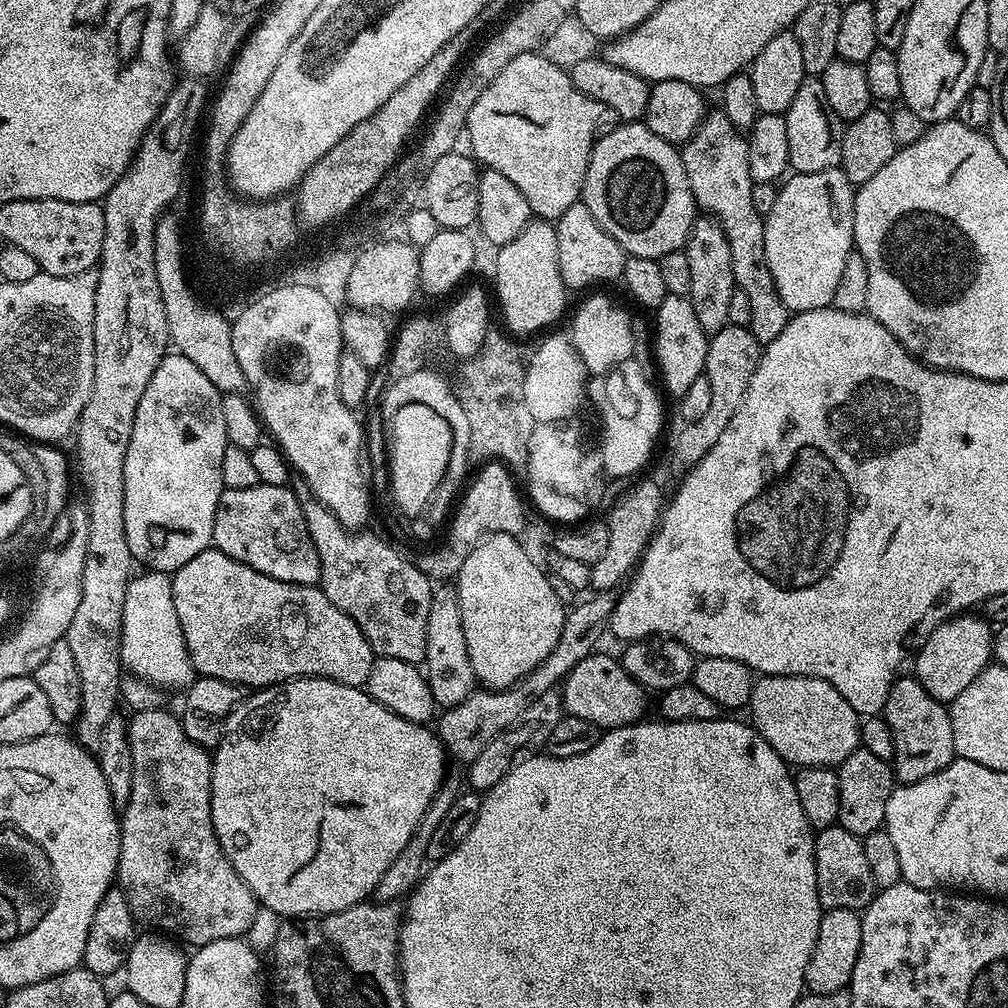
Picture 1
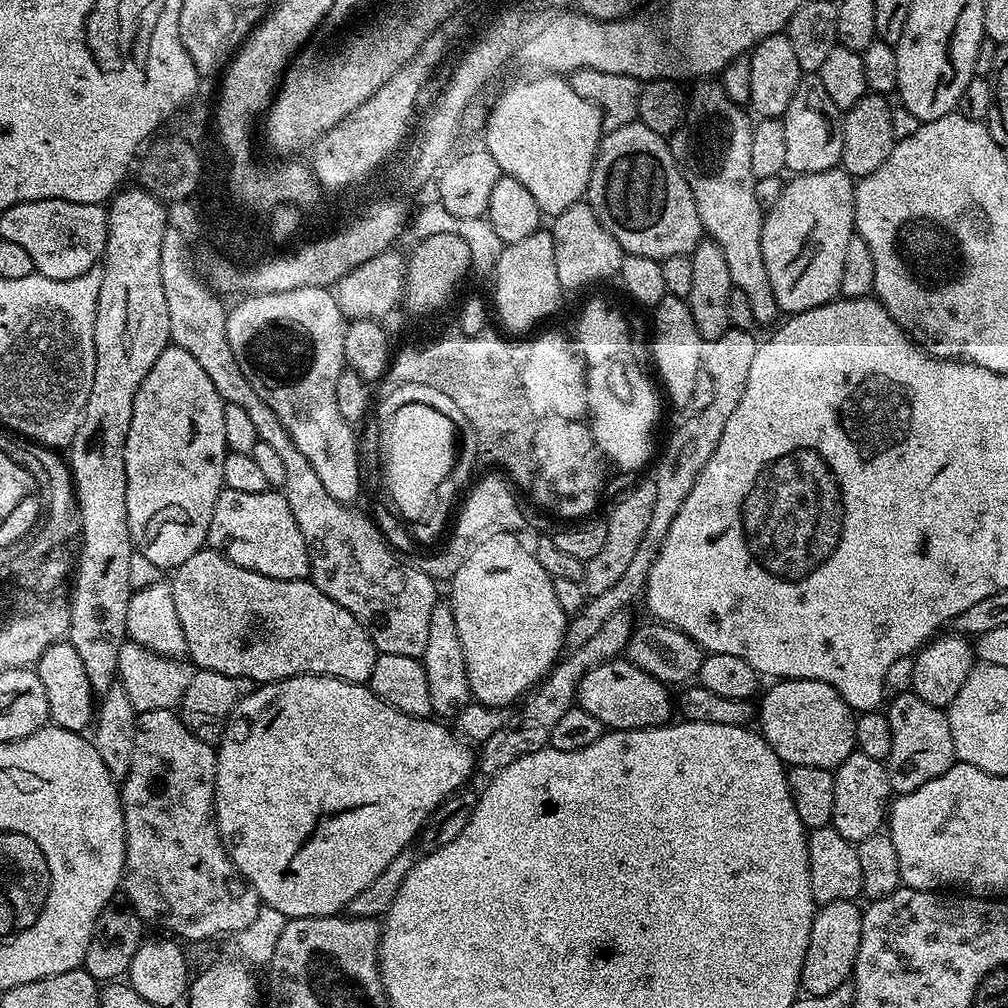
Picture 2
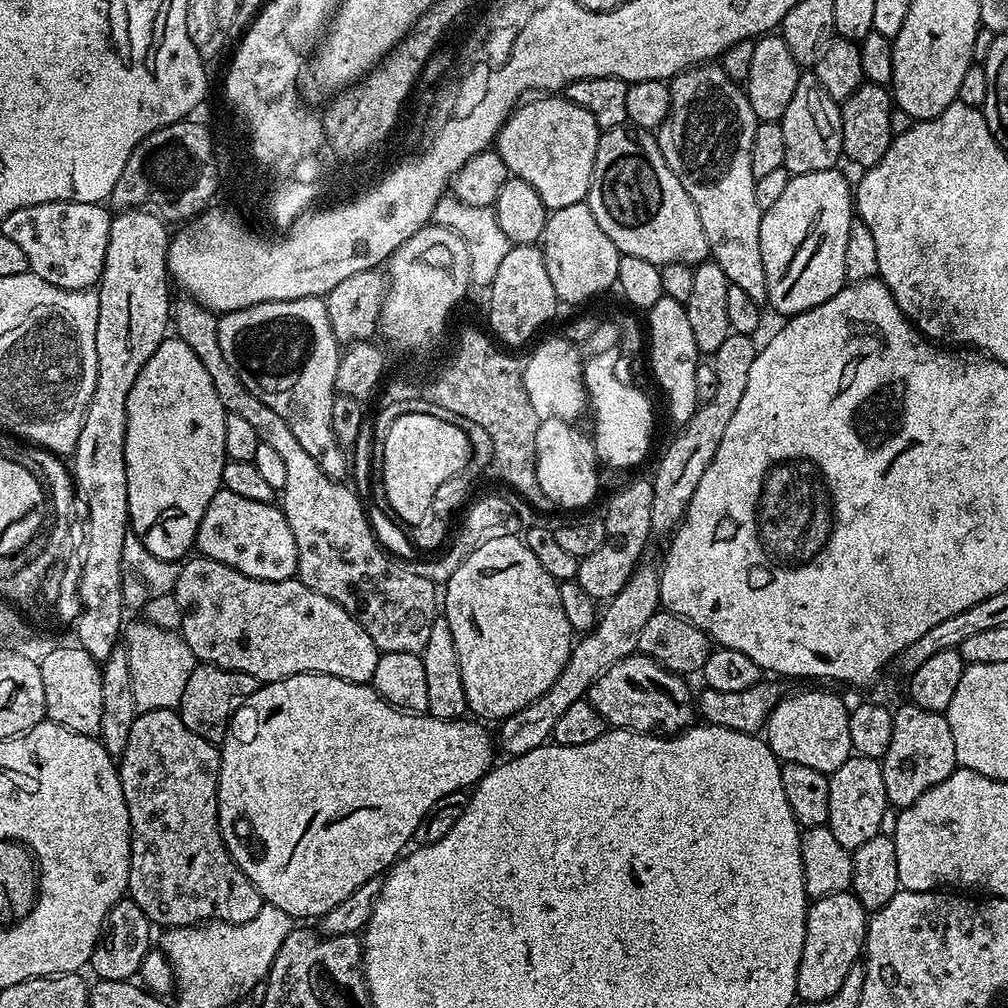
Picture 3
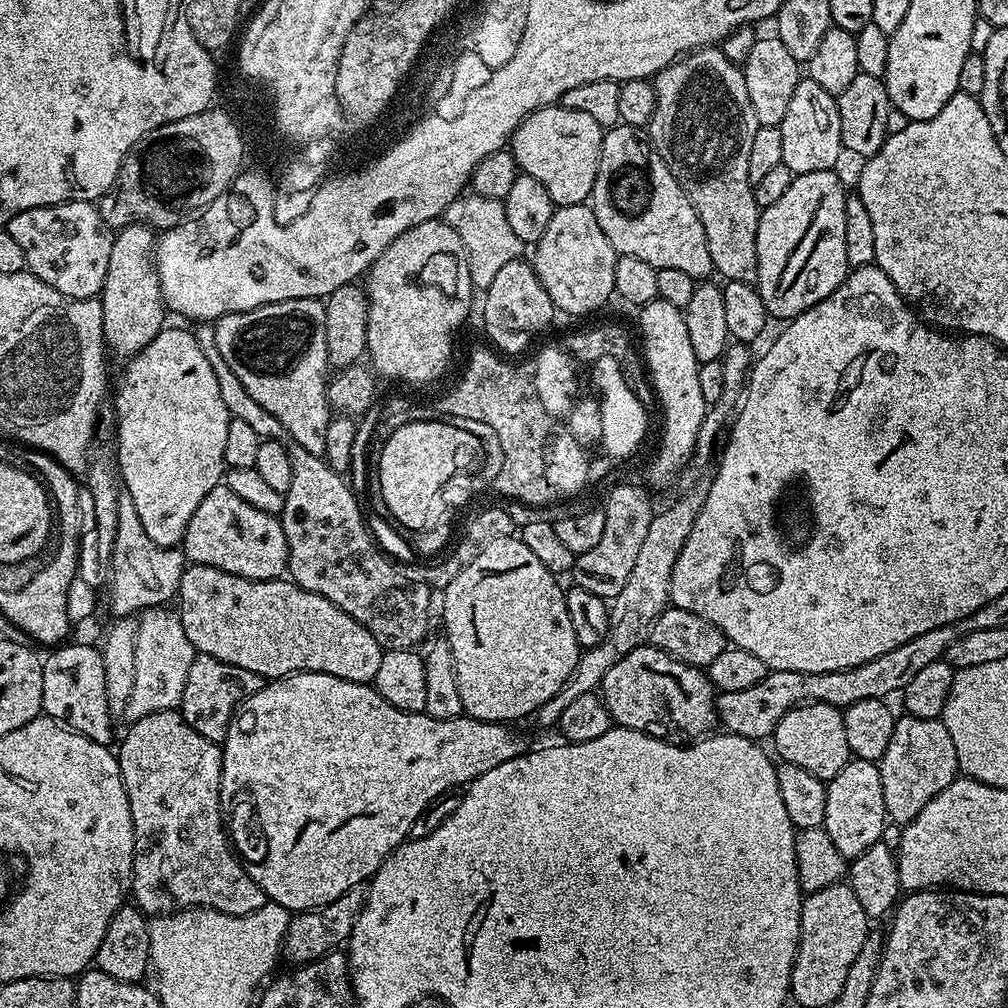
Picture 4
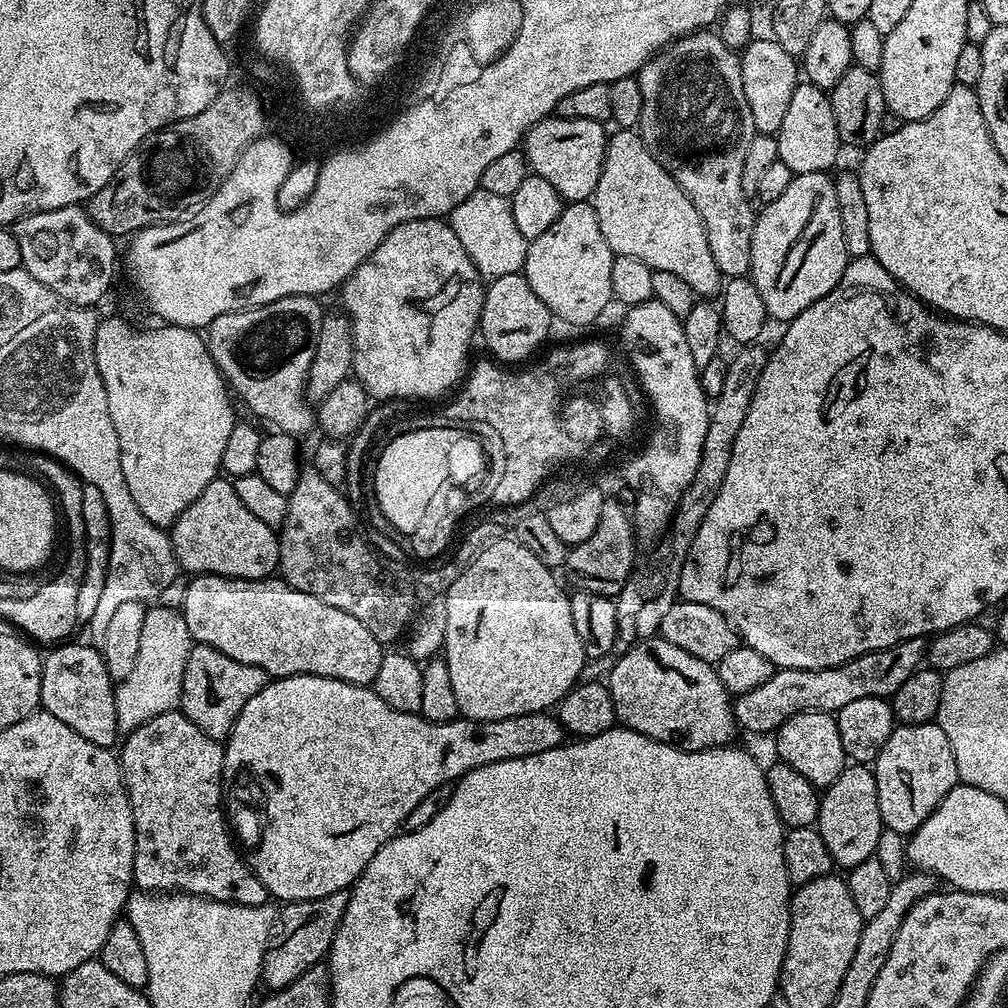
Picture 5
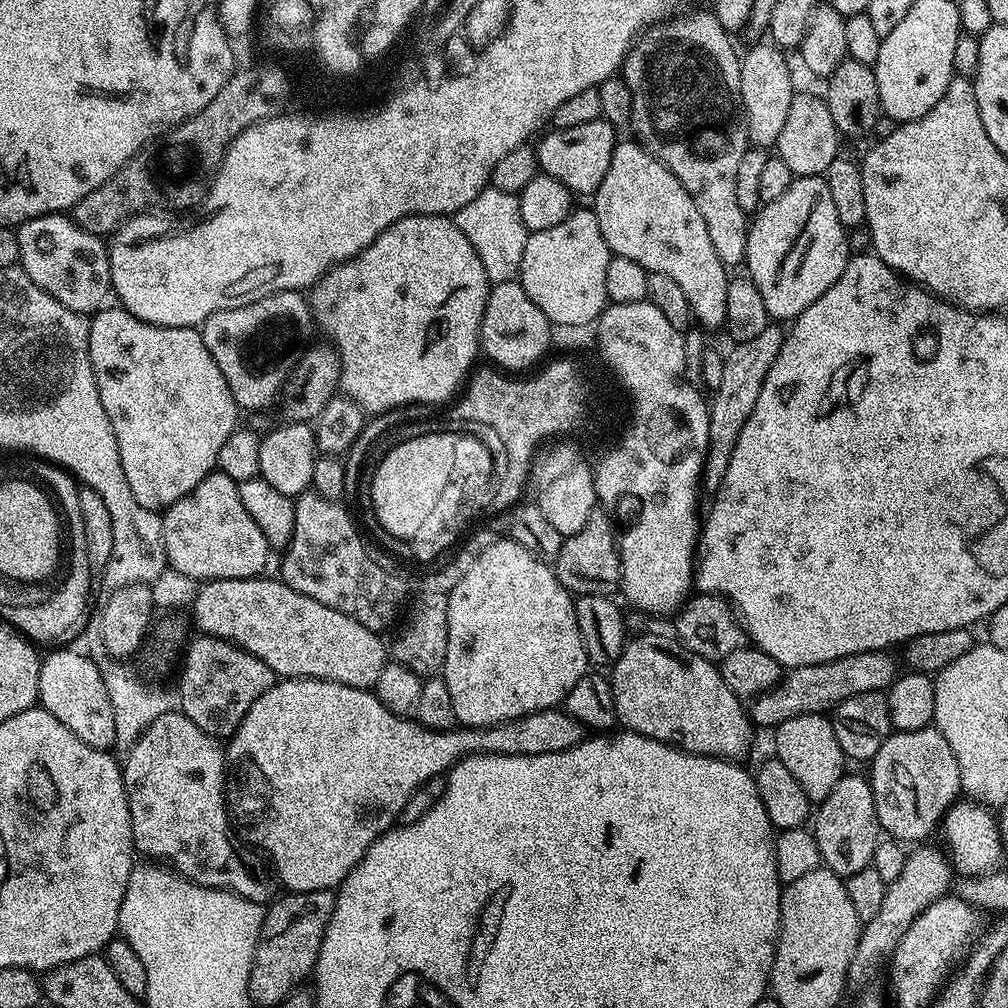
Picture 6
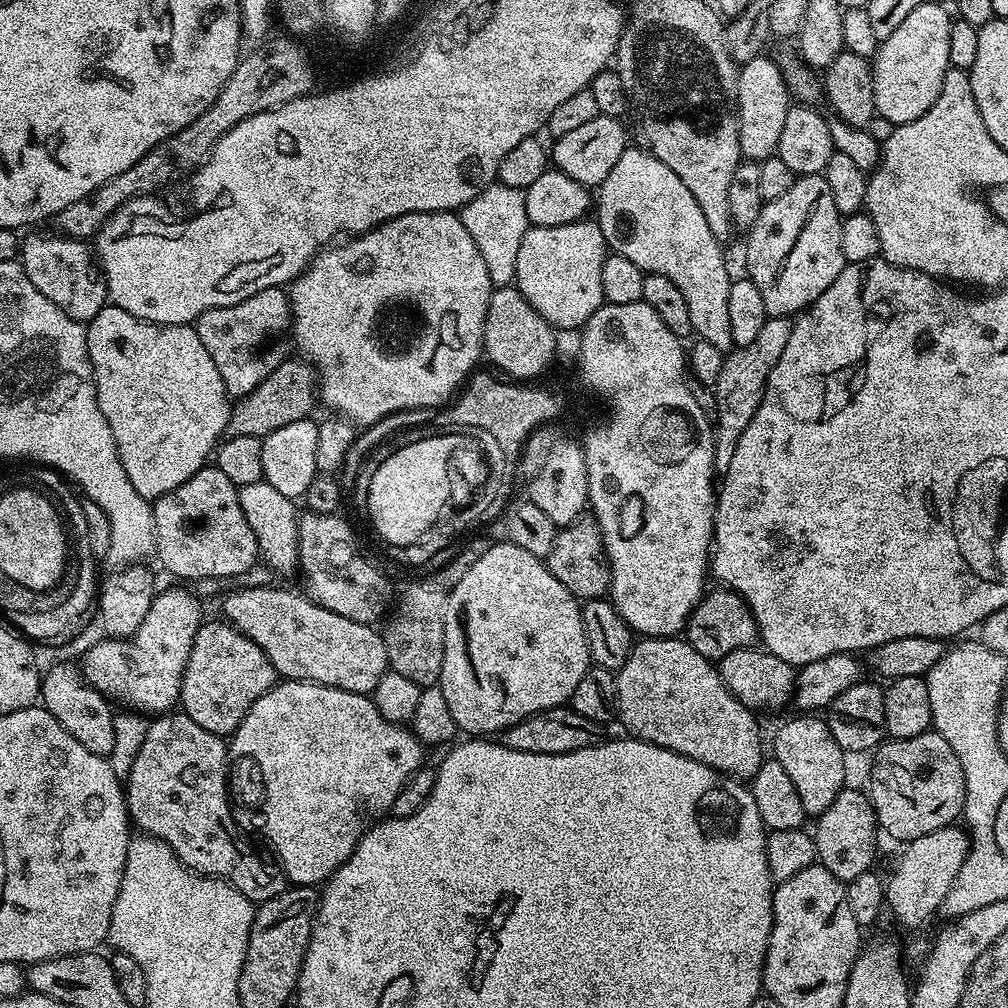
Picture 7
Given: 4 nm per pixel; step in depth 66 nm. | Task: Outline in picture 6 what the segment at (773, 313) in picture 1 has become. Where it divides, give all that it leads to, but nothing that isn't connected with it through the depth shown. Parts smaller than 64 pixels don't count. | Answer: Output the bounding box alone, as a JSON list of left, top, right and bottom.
[622,11,750,266]

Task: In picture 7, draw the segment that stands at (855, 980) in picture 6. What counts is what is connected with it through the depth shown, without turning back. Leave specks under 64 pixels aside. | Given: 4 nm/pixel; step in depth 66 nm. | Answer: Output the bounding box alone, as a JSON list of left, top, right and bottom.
[886,826,970,928]

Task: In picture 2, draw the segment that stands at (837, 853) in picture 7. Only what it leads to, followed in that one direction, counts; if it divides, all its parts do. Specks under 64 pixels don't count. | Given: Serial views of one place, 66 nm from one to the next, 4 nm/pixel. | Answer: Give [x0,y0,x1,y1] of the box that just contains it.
[831,750,890,845]

